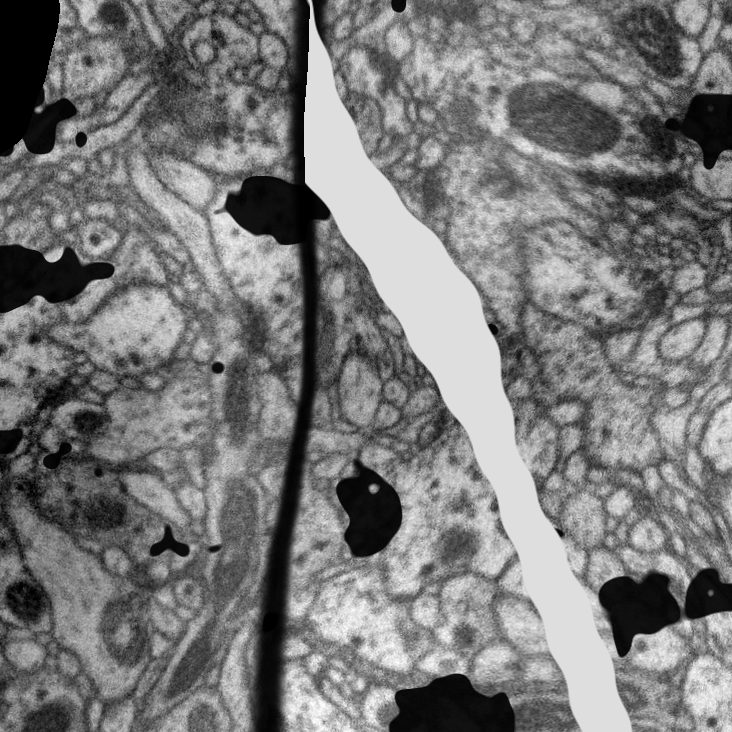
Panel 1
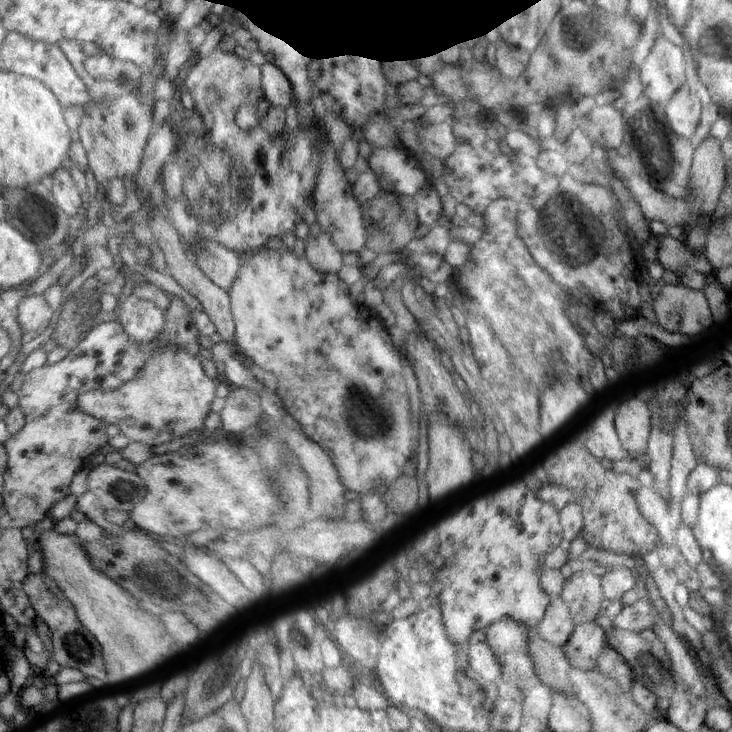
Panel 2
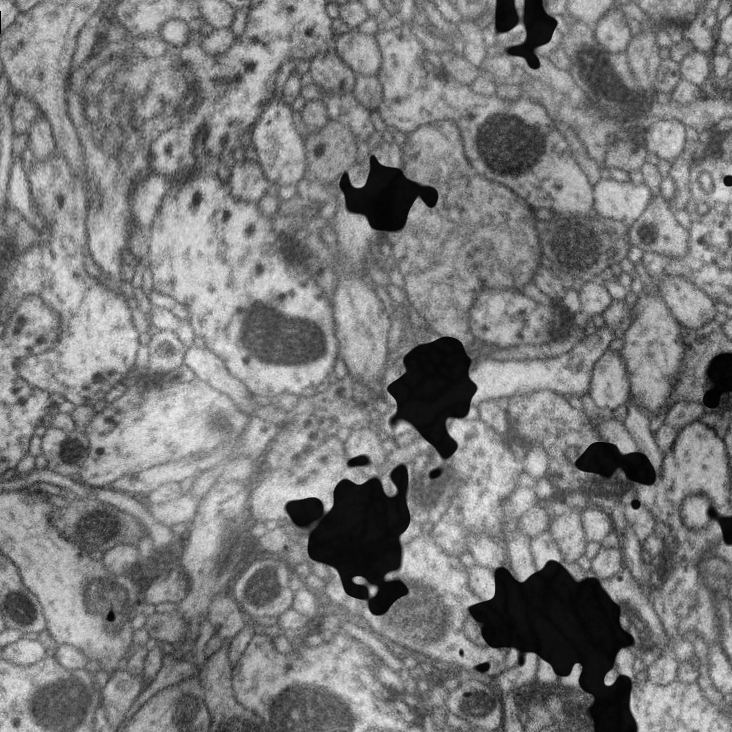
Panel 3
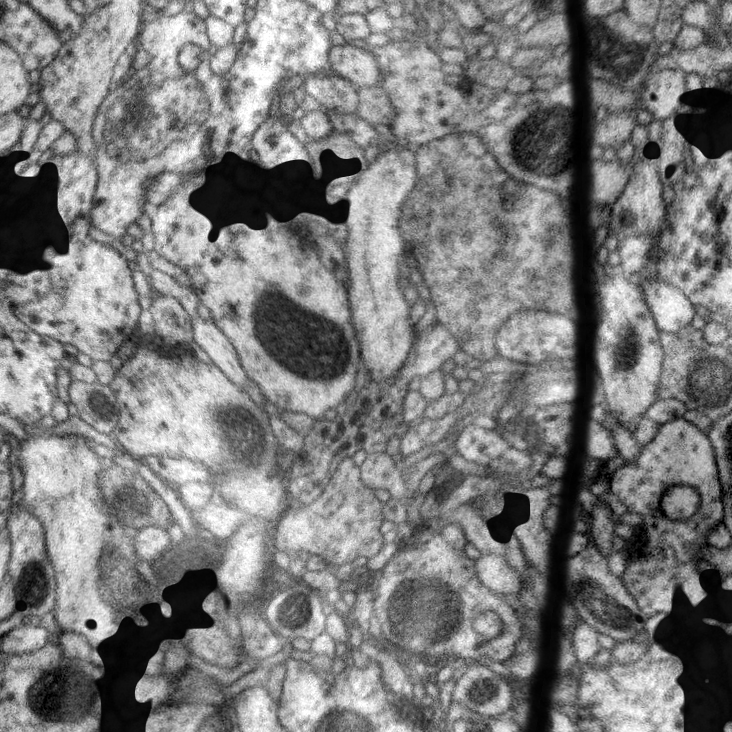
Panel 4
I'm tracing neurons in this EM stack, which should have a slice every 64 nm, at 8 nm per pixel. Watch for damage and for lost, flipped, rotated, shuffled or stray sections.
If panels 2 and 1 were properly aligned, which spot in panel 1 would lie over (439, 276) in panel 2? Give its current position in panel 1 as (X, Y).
(411, 178)

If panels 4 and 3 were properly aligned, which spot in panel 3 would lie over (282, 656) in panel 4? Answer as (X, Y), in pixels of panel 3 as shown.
(244, 631)

